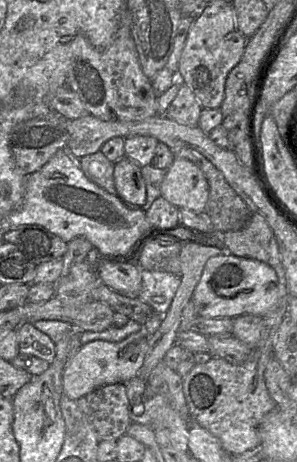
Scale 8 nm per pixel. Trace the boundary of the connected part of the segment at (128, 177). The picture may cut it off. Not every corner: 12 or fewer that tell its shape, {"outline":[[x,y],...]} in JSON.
{"outline":[[125,156],[114,164],[116,195],[143,208],[141,167]]}

